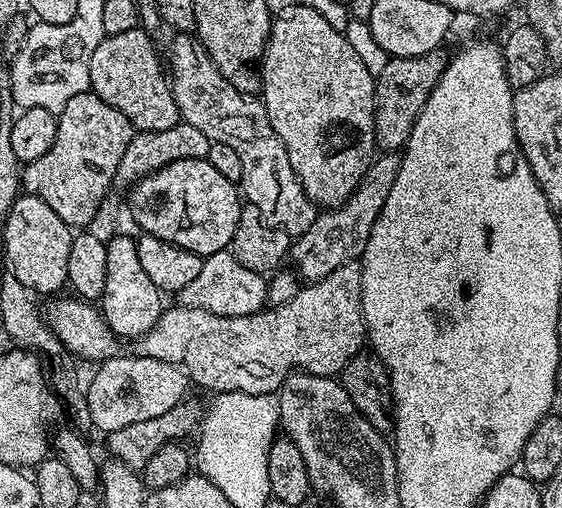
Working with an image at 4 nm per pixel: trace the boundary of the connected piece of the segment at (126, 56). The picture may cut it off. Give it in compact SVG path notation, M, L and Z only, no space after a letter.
M138 27L123 31L123 35L105 36L91 56L90 90L103 103L111 103L115 111L123 111L134 130L143 132L164 131L181 121L162 54L157 54L153 43L154 38Z

